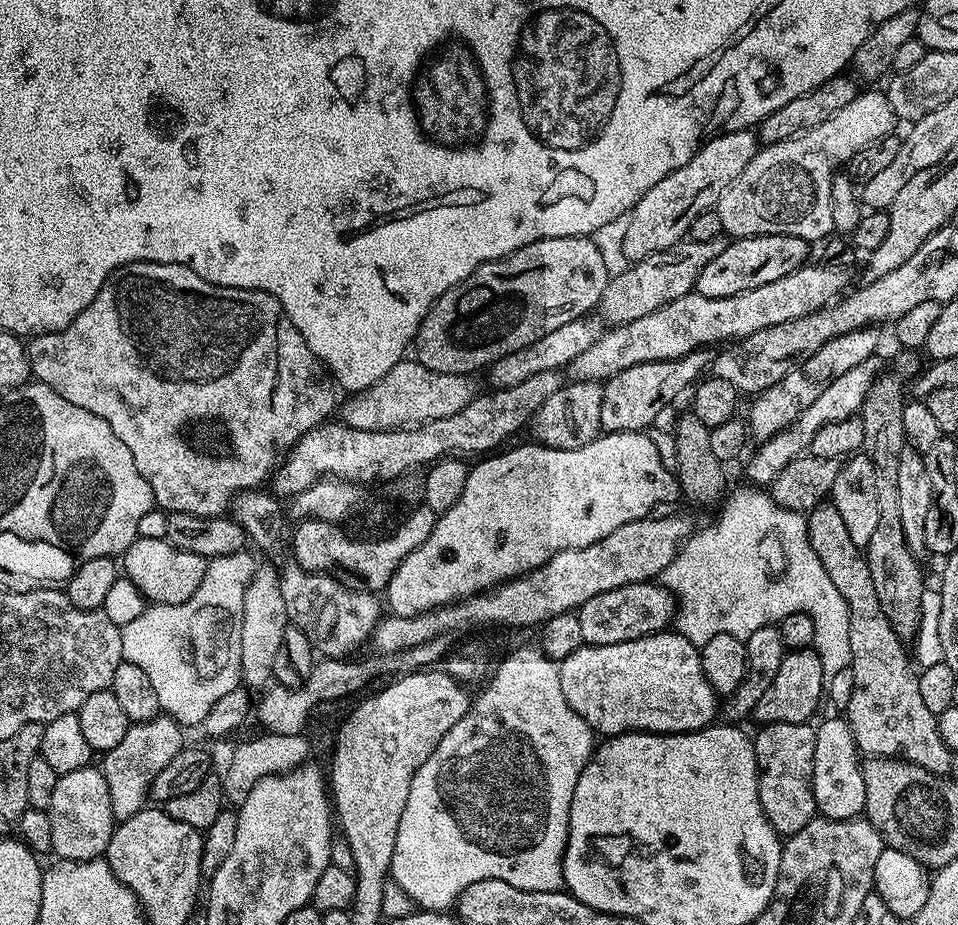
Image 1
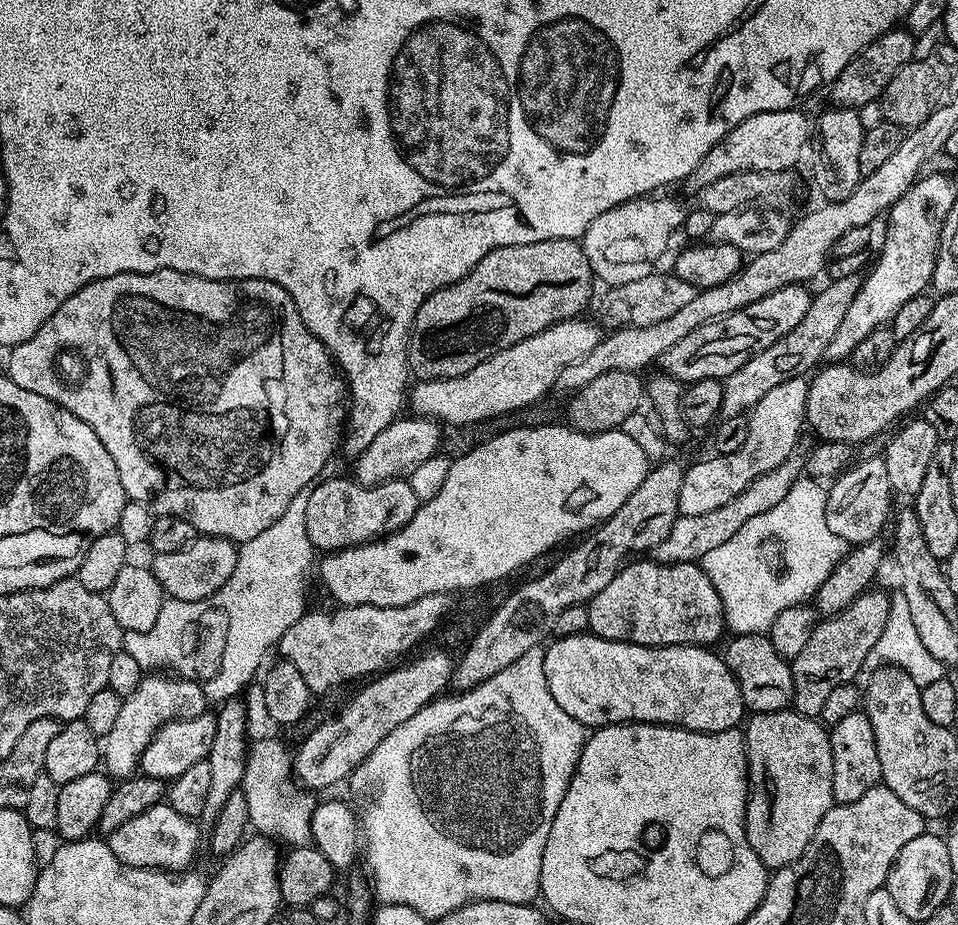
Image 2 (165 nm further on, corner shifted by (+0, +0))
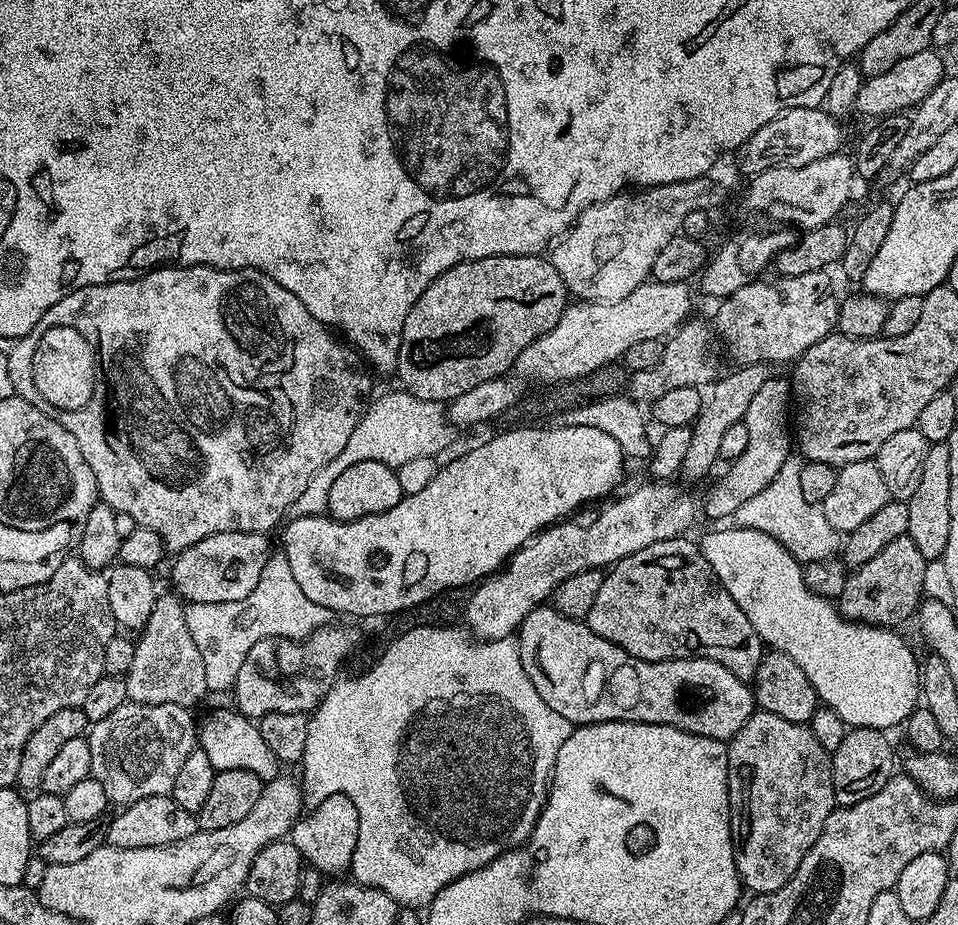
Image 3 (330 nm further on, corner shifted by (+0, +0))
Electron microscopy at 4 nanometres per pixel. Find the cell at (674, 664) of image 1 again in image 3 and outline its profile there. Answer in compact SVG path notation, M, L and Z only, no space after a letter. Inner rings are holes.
M551 606L530 610L520 624L518 639L522 666L526 674L530 674L530 682L534 682L534 690L542 694L550 710L558 710L558 714L562 714L562 718L574 726L632 720L636 724L669 724L699 736L727 742L738 734L738 730L742 730L742 726L746 726L757 707L753 689L745 681L734 678L726 666L718 666L718 662L639 660L626 654L626 650L614 646L614 642L606 642L606 638L594 634L585 621L566 618Z

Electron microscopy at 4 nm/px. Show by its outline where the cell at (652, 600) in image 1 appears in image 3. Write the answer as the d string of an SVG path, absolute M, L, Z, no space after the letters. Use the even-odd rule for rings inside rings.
M675 536L659 540L646 546L646 550L638 550L638 554L630 554L611 565L594 597L594 606L590 606L586 621L588 628L639 660L713 660L718 666L726 666L734 678L755 681L766 645L758 638L754 626L750 626L746 614L742 614L738 602L734 602L718 582L710 562L706 562L700 552L699 543L688 539Z

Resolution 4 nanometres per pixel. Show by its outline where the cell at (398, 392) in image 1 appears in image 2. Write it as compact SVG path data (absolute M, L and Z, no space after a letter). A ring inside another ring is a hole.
M573 318L563 320L560 324L550 326L490 358L486 362L478 362L474 370L466 370L464 376L454 378L441 378L440 380L422 380L413 383L410 388L410 408L417 416L431 416L433 420L439 420L441 425L469 424L470 422L482 422L495 416L501 416L507 412L518 410L522 406L530 406L535 400L543 400L556 387L558 374L570 366L570 362L578 362L598 346L602 335L599 323L591 319Z

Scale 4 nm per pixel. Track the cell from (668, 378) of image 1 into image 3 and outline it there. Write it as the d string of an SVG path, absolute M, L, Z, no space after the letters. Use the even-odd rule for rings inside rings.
M823 271L786 276L777 279L777 284L767 284L767 279L761 278L723 297L714 323L723 347L725 344L729 354L741 365L791 365L799 360L814 342L822 342L836 328L838 296L832 293L828 275Z

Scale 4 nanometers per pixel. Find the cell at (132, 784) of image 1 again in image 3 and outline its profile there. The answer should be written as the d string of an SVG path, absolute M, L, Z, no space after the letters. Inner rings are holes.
M157 595L154 610L136 640L134 663L124 677L131 703L177 704L191 709L209 692L202 654L198 654L198 646L190 638L190 626L186 626L185 601L176 596Z

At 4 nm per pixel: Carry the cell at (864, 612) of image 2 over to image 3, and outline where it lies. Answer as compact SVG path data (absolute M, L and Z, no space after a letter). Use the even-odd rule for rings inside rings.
M906 535L894 538L894 542L890 542L890 546L884 547L879 554L874 554L870 562L866 562L861 568L853 568L849 571L846 586L838 598L840 614L847 620L858 620L873 626L895 629L900 626L896 624L910 619L911 616L913 619L917 615L920 601L926 592L927 570L928 561L922 558L918 546L914 546L910 537Z

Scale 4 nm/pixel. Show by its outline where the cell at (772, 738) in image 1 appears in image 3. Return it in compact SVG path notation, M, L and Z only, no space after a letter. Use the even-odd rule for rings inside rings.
M763 710L753 711L752 717L746 722L746 726L742 726L742 730L738 730L738 734L727 741L727 745L728 801L732 815L732 835L736 846L736 865L738 866L740 882L747 891L749 888L749 893L752 894L773 892L786 886L786 882L790 882L790 878L794 878L798 866L802 866L802 858L806 858L806 854L814 846L814 842L818 842L818 838L822 834L822 826L826 826L826 818L830 818L830 814L838 806L834 794L834 782L832 781L832 758L827 750L818 743L818 738L814 738L808 724L790 722L786 718L778 718L778 714L770 714Z

